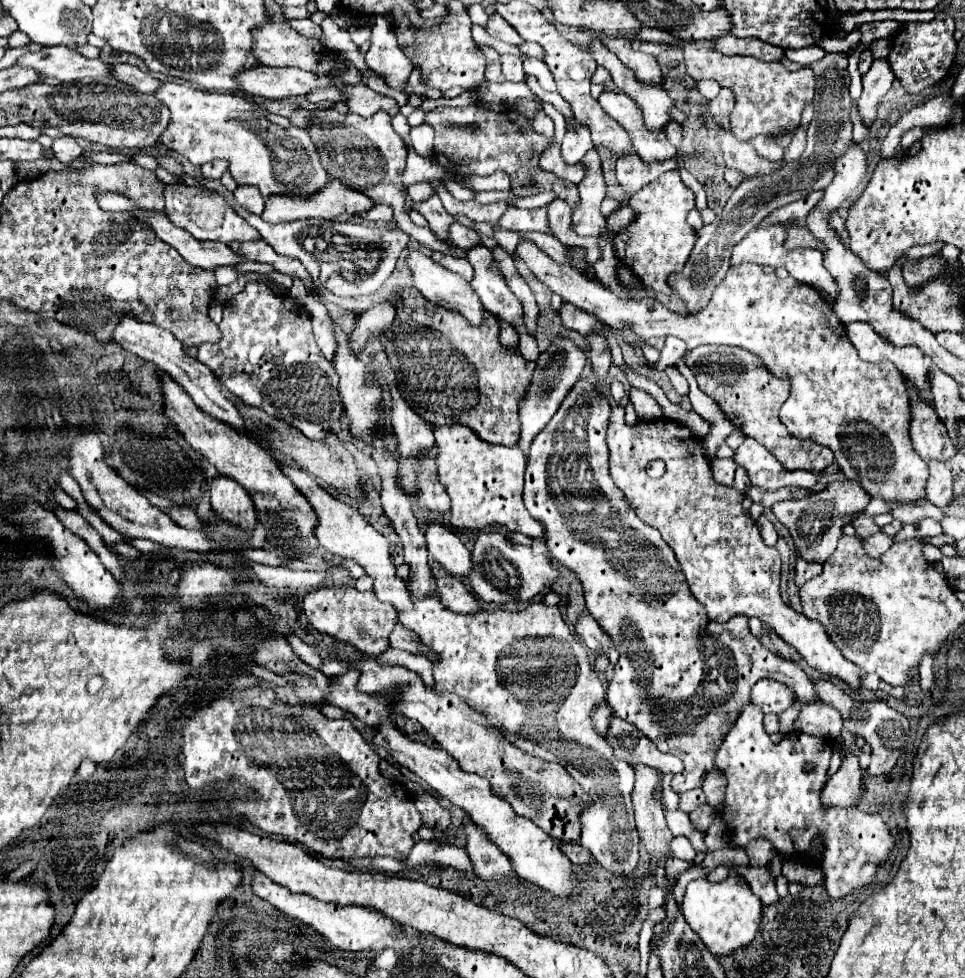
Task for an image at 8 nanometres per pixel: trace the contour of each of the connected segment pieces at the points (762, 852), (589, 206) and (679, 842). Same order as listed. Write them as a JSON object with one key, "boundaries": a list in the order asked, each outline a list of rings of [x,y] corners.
{"boundaries":[[[[752,840],[746,854],[750,858],[750,866],[762,866],[762,864],[768,864],[768,860],[776,852],[772,852],[772,848],[766,844],[766,840]]],[[[594,150],[588,152],[582,164],[588,166],[588,172],[584,180],[578,184],[580,202],[574,208],[572,226],[574,226],[574,232],[580,236],[600,236],[606,230],[606,222],[600,212],[600,204],[606,198],[606,182],[600,176],[598,152]]],[[[674,838],[672,844],[670,844],[670,848],[672,848],[672,852],[676,854],[676,858],[680,858],[680,860],[692,862],[694,856],[696,856],[696,852],[694,852],[692,844],[688,842],[688,838]]]]}

